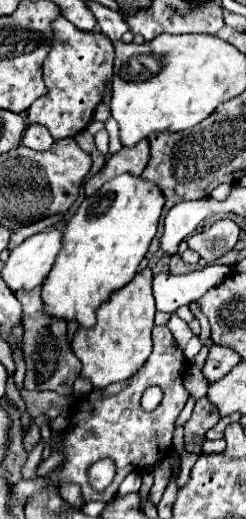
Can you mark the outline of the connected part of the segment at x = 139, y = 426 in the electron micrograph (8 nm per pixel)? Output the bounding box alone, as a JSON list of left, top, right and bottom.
[50,326,190,502]

